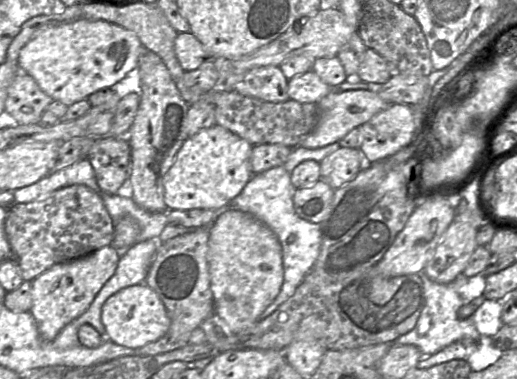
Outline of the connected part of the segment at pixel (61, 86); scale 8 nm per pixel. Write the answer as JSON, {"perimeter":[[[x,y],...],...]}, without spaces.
{"perimeter":[[[76,20],[67,24],[50,26],[41,32],[35,34],[28,43],[19,52],[18,67],[20,71],[32,76],[43,92],[49,95],[53,100],[60,101],[69,106],[75,102],[88,98],[92,93],[104,88],[112,90],[125,89],[130,84],[129,76],[135,75],[138,57],[141,53],[142,45],[134,32],[127,30],[119,25],[109,23],[103,20]]]}

